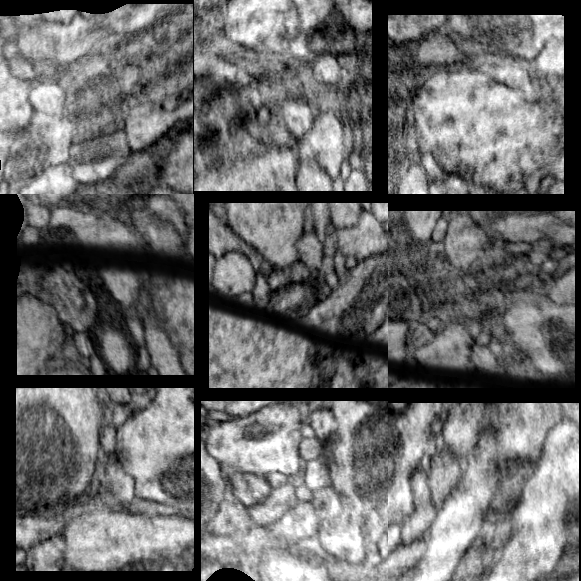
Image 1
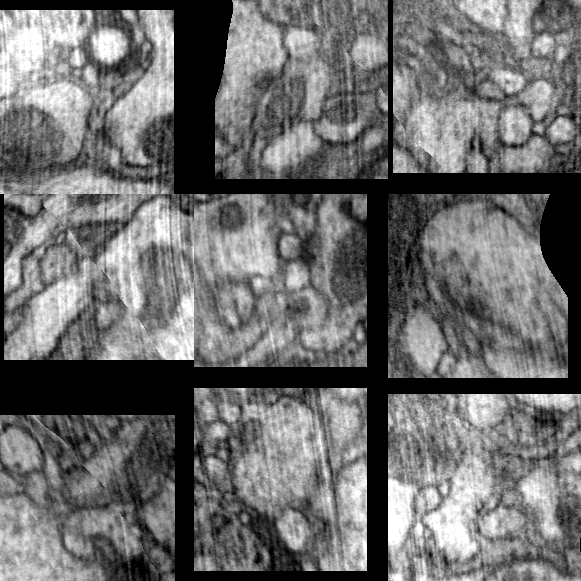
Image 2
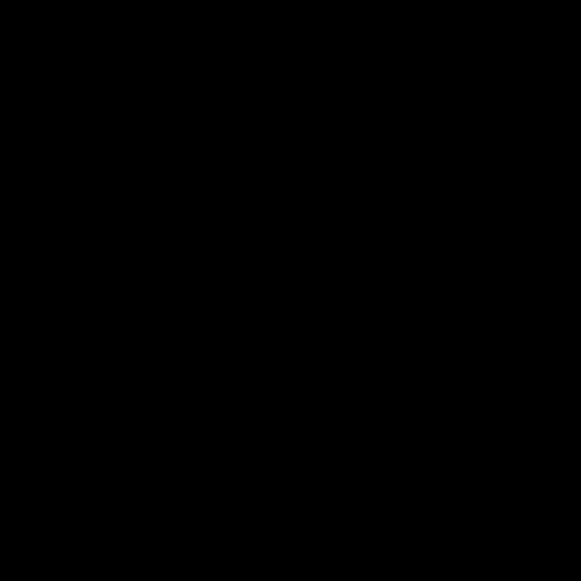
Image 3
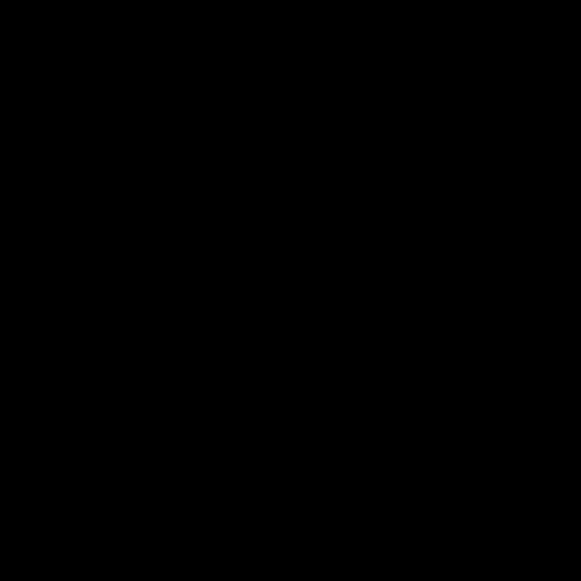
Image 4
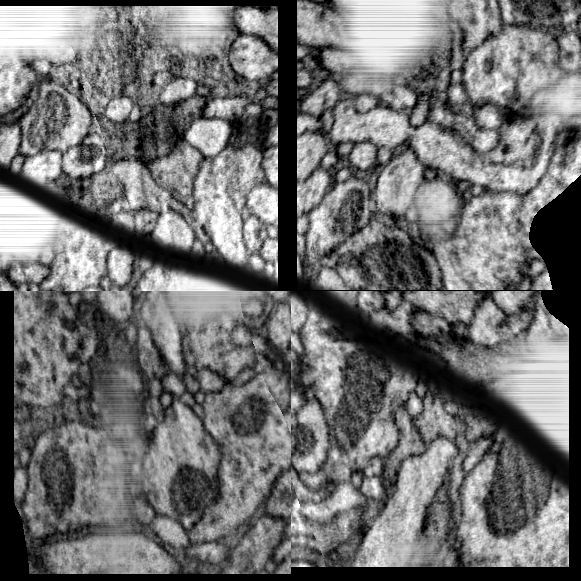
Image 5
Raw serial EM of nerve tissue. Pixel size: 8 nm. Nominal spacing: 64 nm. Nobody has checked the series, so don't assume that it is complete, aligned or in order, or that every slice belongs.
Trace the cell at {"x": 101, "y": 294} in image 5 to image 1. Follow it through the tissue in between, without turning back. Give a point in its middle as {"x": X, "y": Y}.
{"x": 121, "y": 283}

